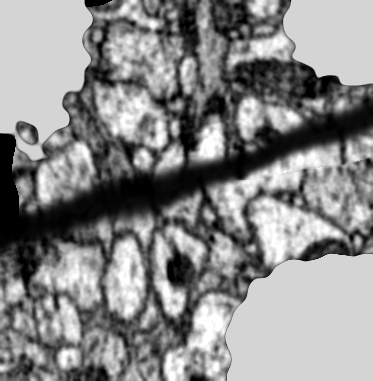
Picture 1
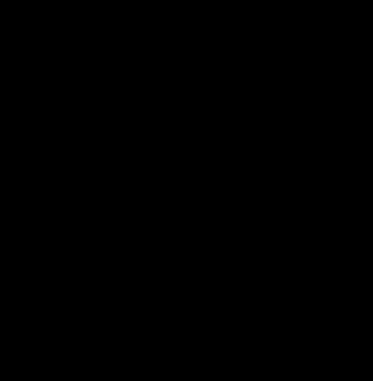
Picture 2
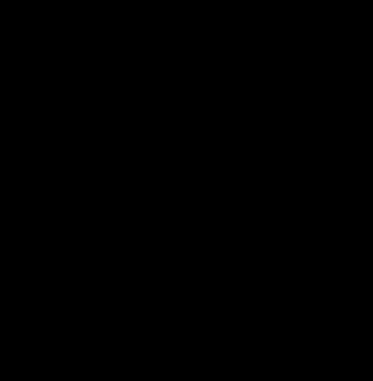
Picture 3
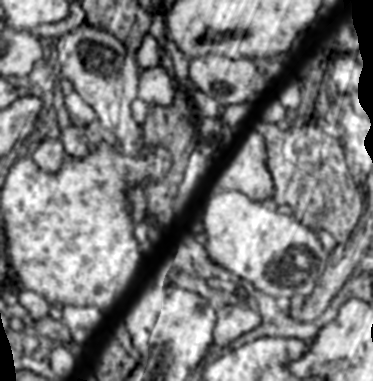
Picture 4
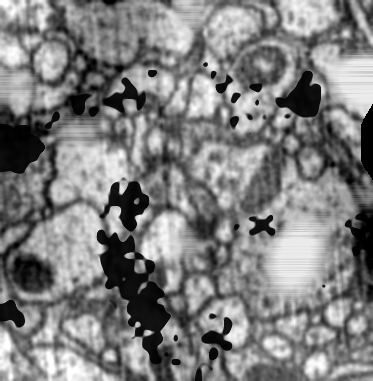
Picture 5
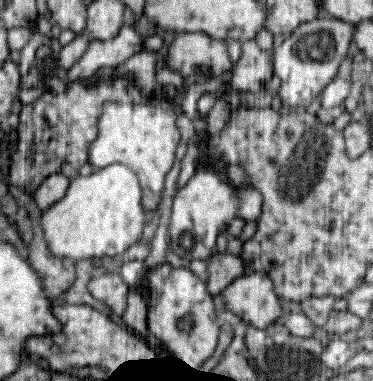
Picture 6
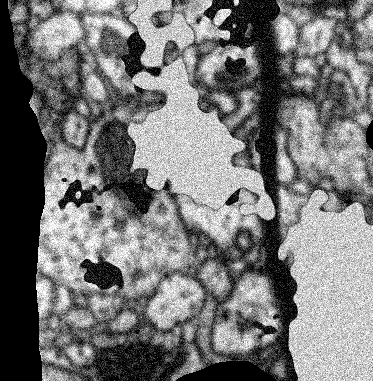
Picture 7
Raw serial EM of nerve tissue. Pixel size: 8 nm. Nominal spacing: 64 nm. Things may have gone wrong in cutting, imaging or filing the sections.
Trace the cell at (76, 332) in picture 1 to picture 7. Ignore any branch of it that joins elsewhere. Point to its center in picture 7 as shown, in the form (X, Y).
(105, 308)

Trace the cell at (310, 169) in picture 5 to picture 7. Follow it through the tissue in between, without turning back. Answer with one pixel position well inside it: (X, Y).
(74, 127)

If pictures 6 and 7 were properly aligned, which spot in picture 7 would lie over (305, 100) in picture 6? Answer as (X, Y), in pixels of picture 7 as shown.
(125, 99)

